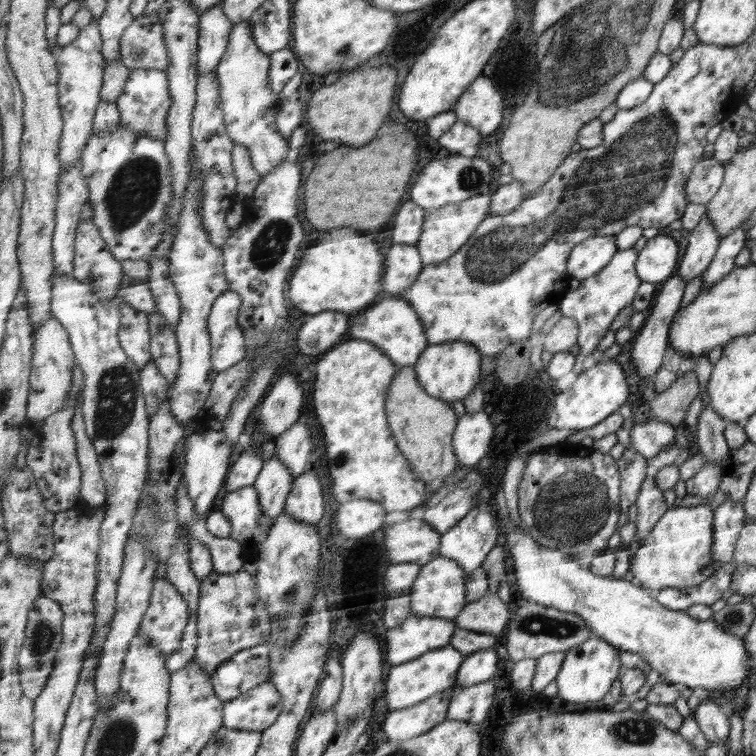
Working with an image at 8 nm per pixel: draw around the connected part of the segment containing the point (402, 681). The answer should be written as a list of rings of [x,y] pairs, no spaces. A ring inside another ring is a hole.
[[[451,644],[440,649],[431,650],[400,666],[392,666],[390,676],[386,680],[386,704],[390,710],[398,711],[411,708],[434,697],[436,693],[443,693],[457,684],[457,674],[460,664],[465,660],[465,654]]]

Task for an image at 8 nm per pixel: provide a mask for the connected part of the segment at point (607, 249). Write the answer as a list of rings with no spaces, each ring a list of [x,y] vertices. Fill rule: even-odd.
[[[615,235],[590,237],[571,251],[571,256],[567,260],[568,274],[580,281],[594,276],[618,251]]]

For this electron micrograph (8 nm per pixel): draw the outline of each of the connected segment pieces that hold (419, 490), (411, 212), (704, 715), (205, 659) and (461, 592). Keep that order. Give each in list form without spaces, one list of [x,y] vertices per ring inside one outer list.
[[[346,338],[340,346],[326,352],[316,364],[316,388],[314,388],[314,408],[324,431],[328,470],[334,480],[332,494],[342,504],[353,499],[372,500],[383,504],[387,512],[412,511],[421,507],[426,496],[426,486],[416,478],[408,467],[406,458],[400,453],[386,418],[386,392],[399,366],[392,362],[388,354],[370,341]]]
[[[406,202],[404,210],[396,214],[394,226],[392,226],[392,240],[400,245],[416,245],[420,234],[422,234],[422,224],[424,224],[424,207]]]
[[[707,698],[700,701],[700,705],[692,716],[696,719],[702,733],[706,735],[708,744],[712,744],[716,741],[722,743],[730,737],[730,714],[732,714],[732,710],[724,712],[720,704],[716,704],[712,699]]]
[[[247,569],[232,574],[211,574],[200,581],[197,613],[197,648],[192,661],[208,675],[241,650],[270,640],[270,615],[256,593],[256,579]]]
[[[442,555],[434,561],[422,565],[418,579],[410,588],[410,614],[418,616],[433,616],[455,620],[462,612],[466,602],[466,581],[464,567],[450,558]]]

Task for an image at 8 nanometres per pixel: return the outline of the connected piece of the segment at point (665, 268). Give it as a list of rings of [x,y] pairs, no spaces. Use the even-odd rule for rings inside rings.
[[[661,233],[652,239],[640,252],[635,262],[638,278],[644,282],[656,284],[668,280],[676,272],[680,258],[680,246],[674,240],[674,234]]]

